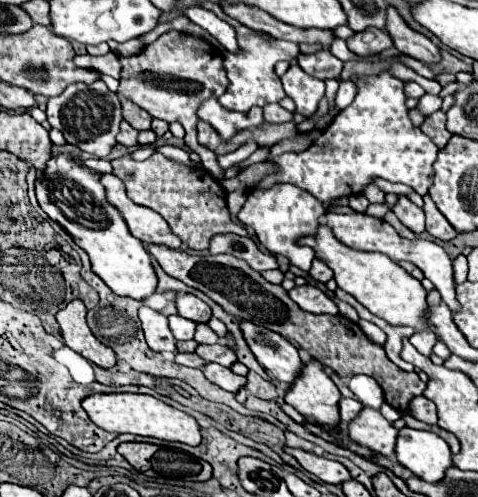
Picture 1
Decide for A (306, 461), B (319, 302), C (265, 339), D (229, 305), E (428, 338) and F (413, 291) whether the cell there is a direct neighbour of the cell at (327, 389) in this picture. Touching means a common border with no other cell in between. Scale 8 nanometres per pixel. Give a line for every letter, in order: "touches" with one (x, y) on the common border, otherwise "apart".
A: apart
B: apart
C: touches (296, 376)
D: touches (316, 360)
E: apart
F: apart

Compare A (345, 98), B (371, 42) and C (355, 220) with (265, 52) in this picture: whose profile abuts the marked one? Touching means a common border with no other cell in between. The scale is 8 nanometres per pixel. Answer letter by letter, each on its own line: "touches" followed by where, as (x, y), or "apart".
A: apart
B: apart
C: apart

